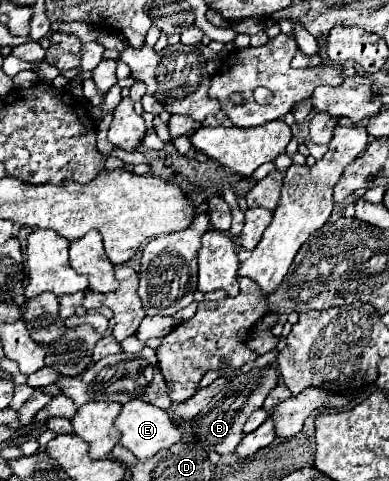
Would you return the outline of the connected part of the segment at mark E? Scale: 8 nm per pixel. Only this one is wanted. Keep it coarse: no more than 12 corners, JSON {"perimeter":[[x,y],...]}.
{"perimeter":[[140,399],[114,421],[140,461],[180,441],[168,413]]}

